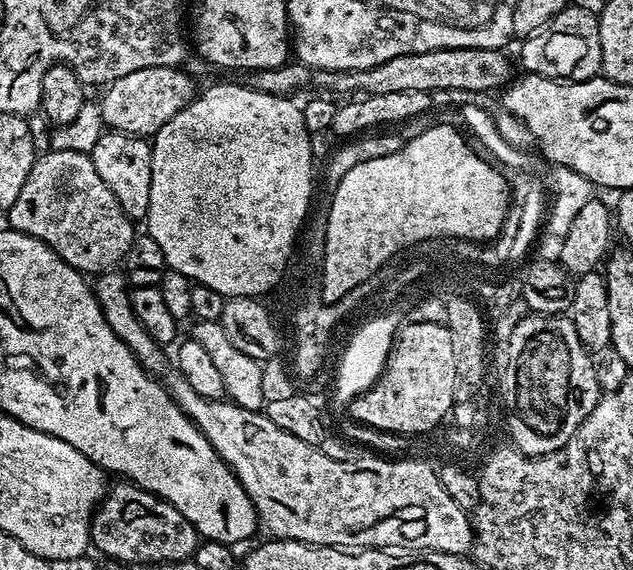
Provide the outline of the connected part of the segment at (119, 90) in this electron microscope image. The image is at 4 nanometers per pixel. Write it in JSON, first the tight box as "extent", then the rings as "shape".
{"extent":[101,65,199,138],"shape":[[[176,65],[143,67],[143,71],[131,71],[110,85],[104,86],[101,97],[101,117],[115,133],[130,133],[132,137],[152,138],[153,134],[179,111],[187,108],[197,97],[199,86]]]}

